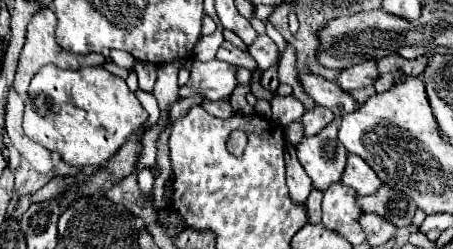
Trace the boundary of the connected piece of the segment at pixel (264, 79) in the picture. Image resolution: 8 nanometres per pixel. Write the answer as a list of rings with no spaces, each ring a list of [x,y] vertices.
[[[273,64],[269,70],[265,70],[263,72],[263,76],[261,76],[261,84],[265,86],[265,88],[269,88],[269,90],[275,90],[277,86],[279,86],[279,80],[277,80],[277,68],[279,68],[279,64]]]

